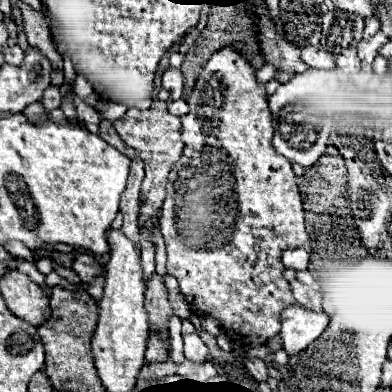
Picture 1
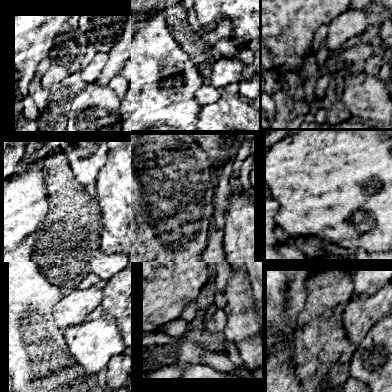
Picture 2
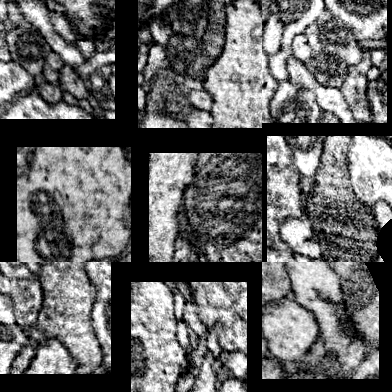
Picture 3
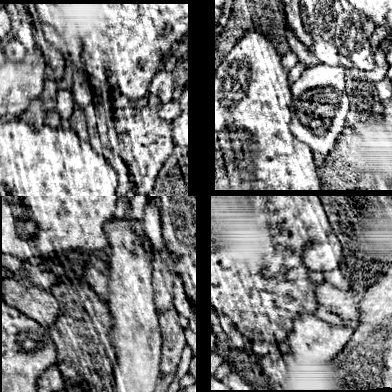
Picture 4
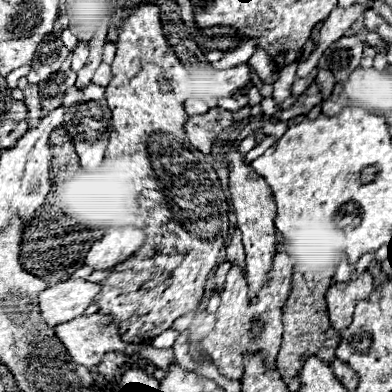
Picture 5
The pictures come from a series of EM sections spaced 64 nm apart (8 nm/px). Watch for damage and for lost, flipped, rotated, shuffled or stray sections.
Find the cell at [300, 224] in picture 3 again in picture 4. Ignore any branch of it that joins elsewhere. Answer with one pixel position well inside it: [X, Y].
[323, 256]

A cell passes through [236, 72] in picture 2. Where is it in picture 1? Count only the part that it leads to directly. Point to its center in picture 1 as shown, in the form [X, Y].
[171, 80]

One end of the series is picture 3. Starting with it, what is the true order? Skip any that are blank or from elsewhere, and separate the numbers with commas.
3, 5, 2, 4, 1

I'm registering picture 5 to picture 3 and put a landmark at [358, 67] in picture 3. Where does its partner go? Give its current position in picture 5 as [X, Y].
[28, 87]

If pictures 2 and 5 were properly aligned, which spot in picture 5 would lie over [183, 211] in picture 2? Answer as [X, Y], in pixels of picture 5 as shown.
[207, 213]

